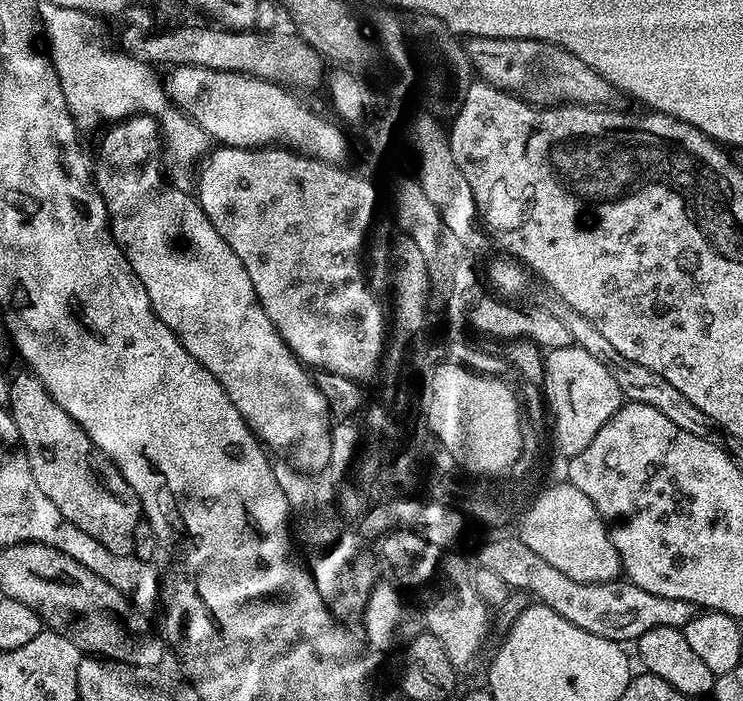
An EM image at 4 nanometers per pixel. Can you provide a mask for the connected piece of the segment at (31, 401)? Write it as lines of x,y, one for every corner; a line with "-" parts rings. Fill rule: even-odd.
21,370
8,384
7,407
20,435
20,447
30,462
30,474
38,482
42,494
58,506
66,522
74,522
82,534
90,534
94,542
102,542
110,554
133,555
136,527
142,524
138,494
122,478
120,471
90,442
84,430
52,398
39,376

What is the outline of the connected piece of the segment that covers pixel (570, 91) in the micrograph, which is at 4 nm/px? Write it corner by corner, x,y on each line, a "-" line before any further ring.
471,37
466,51
475,75
488,84
507,92
513,92
537,106
557,104
587,104
589,106
608,106
618,96
618,89
598,70
594,70
582,58
570,54
560,44
548,40
530,38
484,38

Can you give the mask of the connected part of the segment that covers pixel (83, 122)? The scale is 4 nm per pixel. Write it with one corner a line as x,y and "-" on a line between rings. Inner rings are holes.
44,2
39,5
38,20
43,25
42,36
46,41
46,51
56,67
58,82
62,82
62,94
66,94
66,106
77,129
96,128
100,120
115,122
127,120
130,116
157,117
162,133
162,156
166,161
167,175
173,181
184,182
180,180
187,178
188,171
190,176
194,165
201,159
202,133
179,108
169,106
164,80
156,73
159,71
153,65
123,51
116,50
116,53
112,53
100,37
104,28
96,24
98,20
95,15
85,15
84,12
75,12
66,6
-
44,24
48,25
44,28
-
92,32
96,36
92,36

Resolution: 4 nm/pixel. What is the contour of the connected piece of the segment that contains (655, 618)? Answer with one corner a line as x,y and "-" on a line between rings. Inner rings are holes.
515,535
500,536
480,548
479,567
492,570
509,584
512,590
519,590
539,603
546,605
554,614
562,614
566,622
574,622
574,626
582,626
582,630
590,630
590,634
598,634
598,638
610,638
621,642
635,642
646,630
654,630
658,626
670,626
683,629
690,618
697,614
695,604
682,598
662,598
662,594
650,594
650,590
642,590
642,586
633,584
624,578
610,582
574,582
567,574
562,574
550,562
545,562
539,554
534,554
526,542

